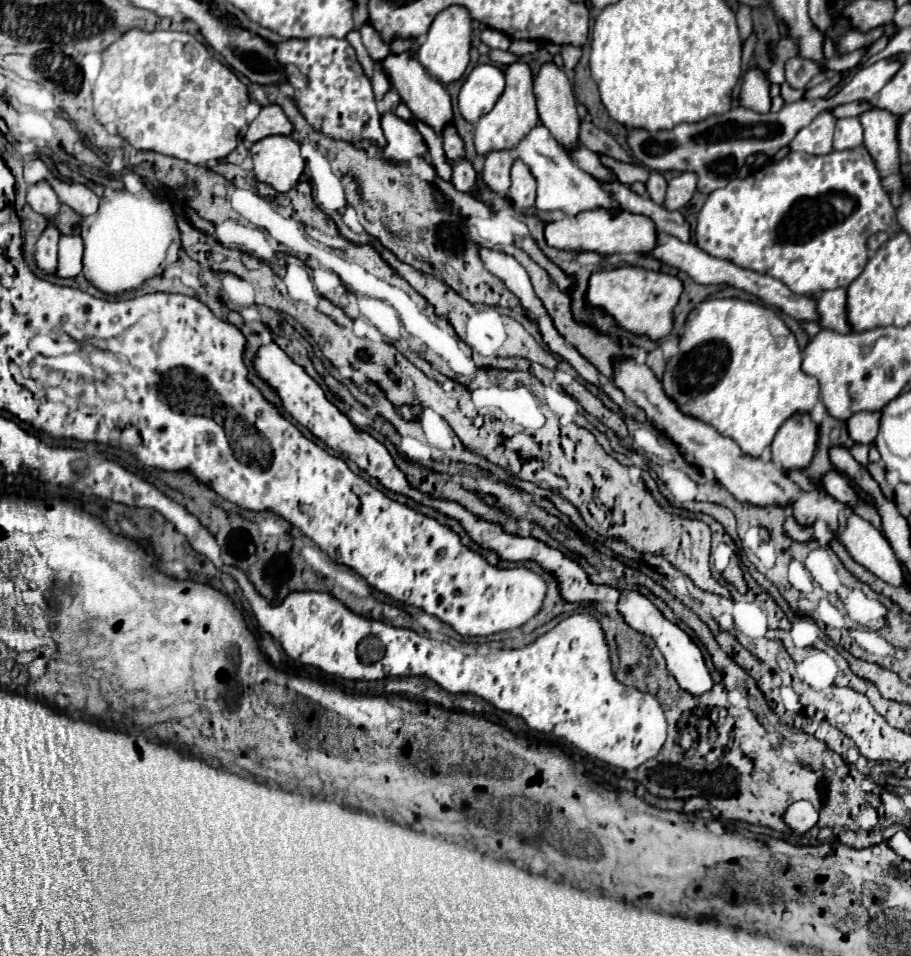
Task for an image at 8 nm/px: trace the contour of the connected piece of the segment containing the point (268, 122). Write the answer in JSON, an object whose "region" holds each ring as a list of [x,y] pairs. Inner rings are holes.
{"region":[[[272,104],[272,106],[264,106],[262,112],[250,122],[248,132],[246,132],[246,140],[258,142],[258,140],[272,136],[272,134],[290,136],[290,132],[292,132],[290,120],[286,118],[286,114],[282,112],[280,106]]]}

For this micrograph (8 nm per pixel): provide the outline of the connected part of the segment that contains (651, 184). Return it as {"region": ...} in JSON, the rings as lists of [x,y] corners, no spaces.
{"region":[[[650,172],[650,178],[646,182],[646,190],[648,190],[648,196],[656,202],[656,204],[662,204],[664,202],[664,196],[666,196],[666,180],[660,172]]]}

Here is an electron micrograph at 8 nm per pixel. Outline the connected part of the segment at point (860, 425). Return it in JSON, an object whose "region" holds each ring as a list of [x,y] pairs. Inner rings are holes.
{"region":[[[858,412],[846,420],[848,436],[856,444],[872,444],[880,428],[880,412]]]}

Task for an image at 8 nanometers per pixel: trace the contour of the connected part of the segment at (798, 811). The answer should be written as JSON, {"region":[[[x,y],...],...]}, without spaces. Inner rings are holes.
{"region":[[[800,800],[800,802],[794,802],[792,806],[788,806],[788,810],[784,812],[784,822],[792,832],[804,834],[818,822],[818,812],[814,810],[814,806],[810,802]]]}

